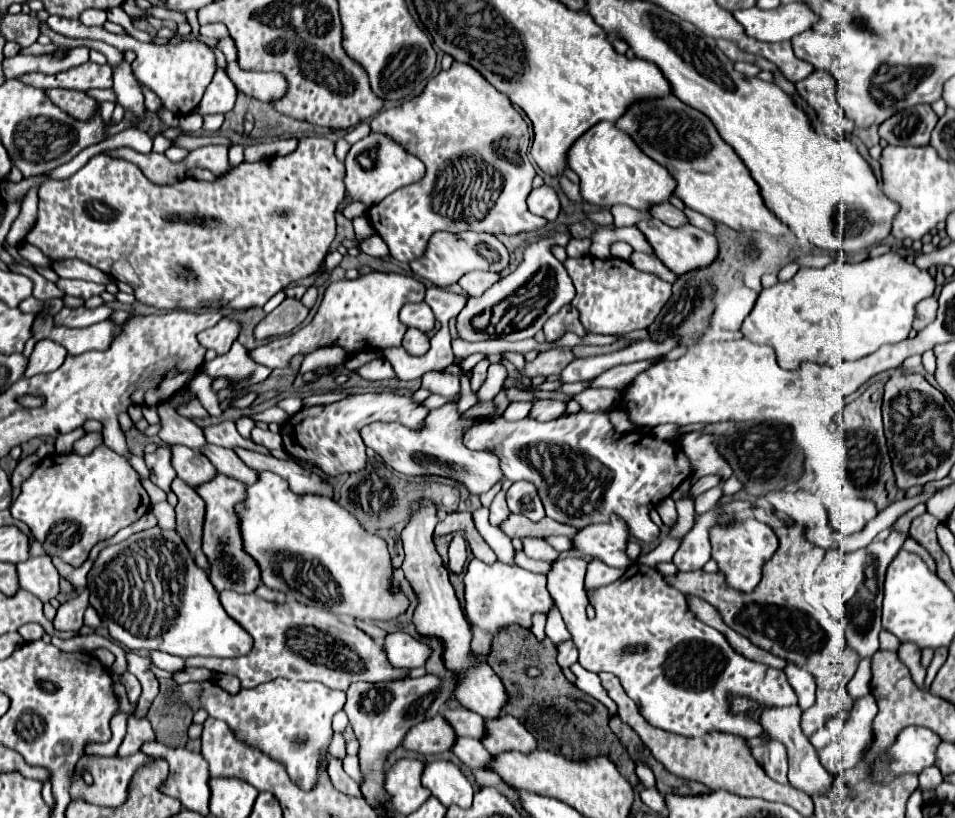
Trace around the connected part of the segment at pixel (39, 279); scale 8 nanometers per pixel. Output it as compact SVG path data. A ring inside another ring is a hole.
M16 263L9 266L9 270L14 273L28 276L34 284L32 295L42 302L46 302L47 300L50 300L52 298L63 299L63 297L65 296L65 293L61 291L55 283L46 280L34 269L28 268L21 263Z

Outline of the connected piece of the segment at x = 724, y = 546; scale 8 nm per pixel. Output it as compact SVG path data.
M756 518L738 520L736 526L716 524L710 530L710 542L712 542L712 558L718 562L720 572L724 572L726 582L740 592L752 592L758 586L764 562L768 562L778 548L778 536L774 534L774 530L768 524L758 522Z

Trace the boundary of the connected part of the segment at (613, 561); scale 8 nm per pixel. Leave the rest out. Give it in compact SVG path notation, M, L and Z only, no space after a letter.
M616 514L602 524L590 524L574 536L574 546L586 556L598 558L614 568L628 568L632 562L626 556L628 526Z

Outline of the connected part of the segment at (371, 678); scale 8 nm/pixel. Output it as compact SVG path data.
M224 590L220 592L220 602L226 610L226 614L236 620L254 640L254 646L250 650L250 654L246 654L244 658L204 658L204 656L196 656L186 660L188 666L196 666L196 668L208 668L212 672L218 674L232 674L238 676L244 688L254 688L258 684L276 680L276 678L292 678L292 680L316 680L322 682L324 686L332 688L332 690L348 690L348 686L352 682L382 682L382 680L402 680L408 670L396 670L388 664L388 658L382 650L382 646L378 646L370 636L366 636L362 630L358 630L356 626L348 626L342 624L330 610L324 608L312 608L312 606L304 606L292 598L288 598L284 604L276 604L276 602L268 602L258 598L256 594L232 594L232 590Z

